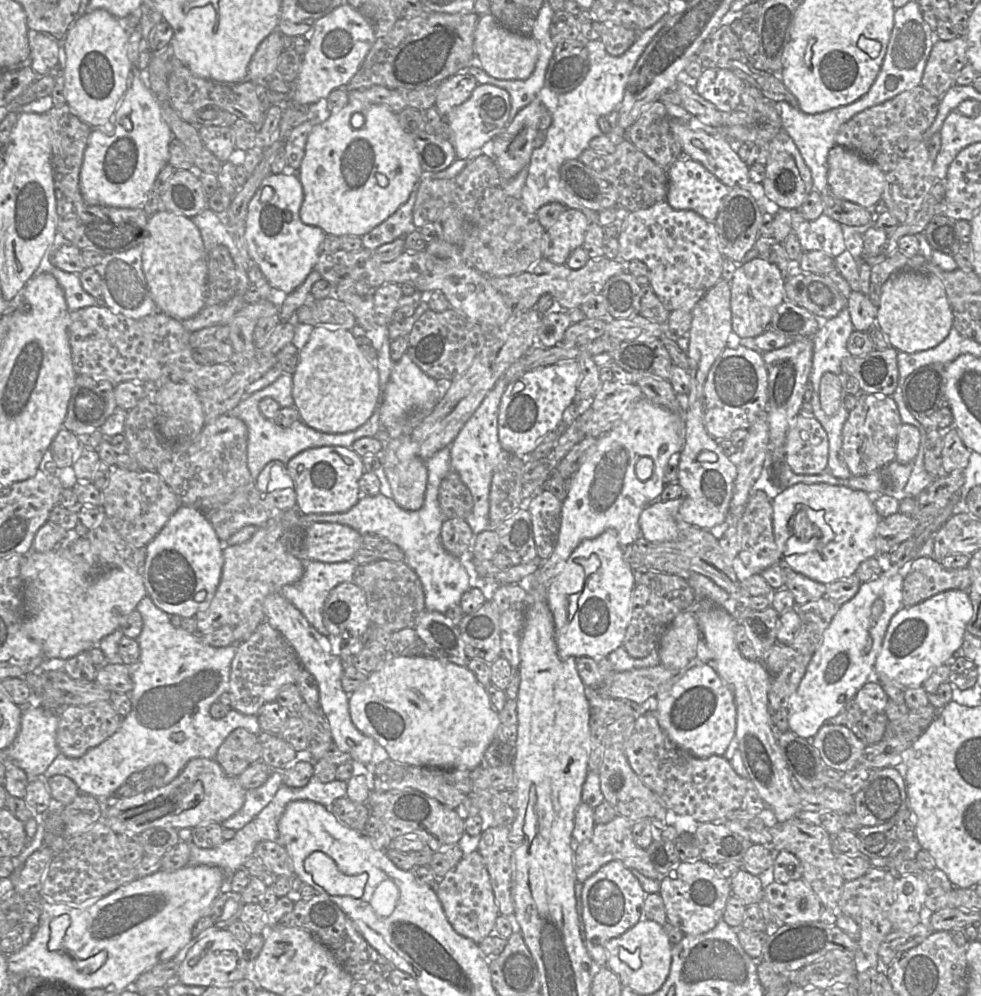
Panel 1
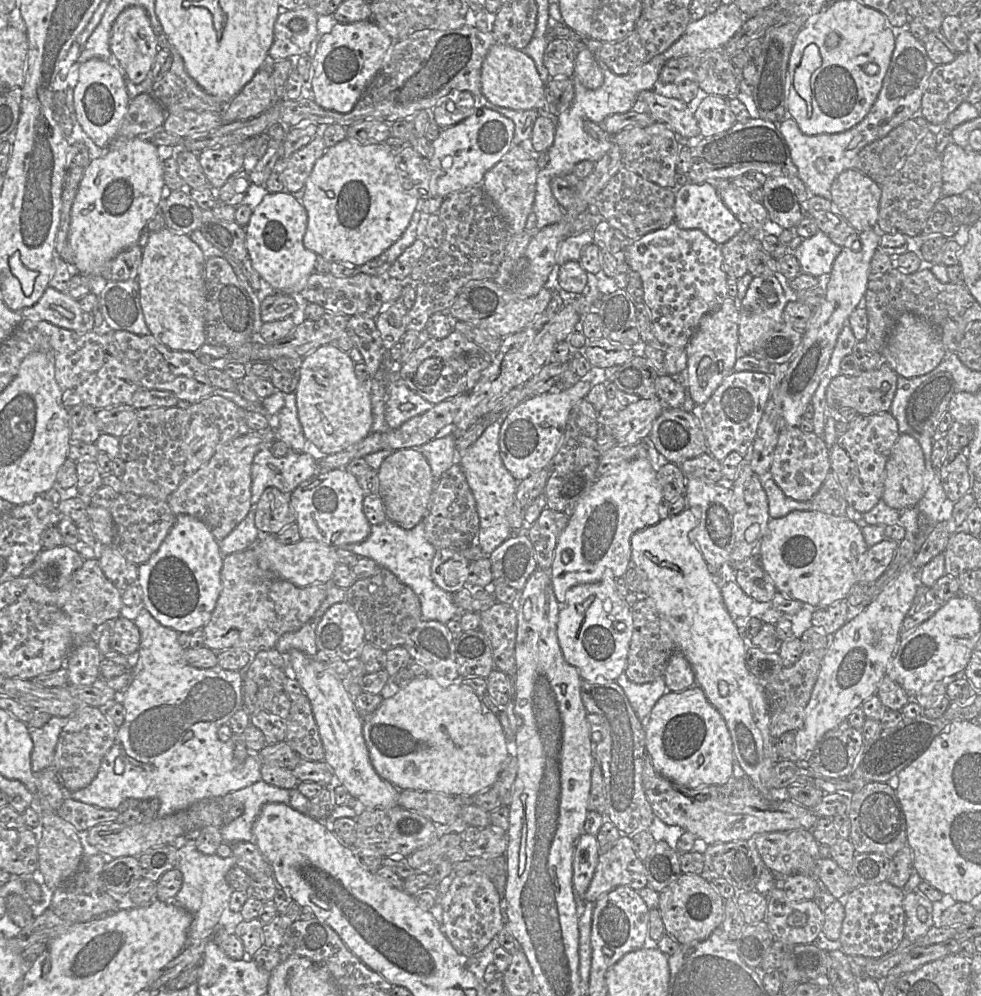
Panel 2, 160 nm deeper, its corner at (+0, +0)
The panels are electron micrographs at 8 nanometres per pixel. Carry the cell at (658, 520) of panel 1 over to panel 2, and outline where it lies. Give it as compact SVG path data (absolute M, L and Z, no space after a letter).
M687 504L680 514L670 515L656 525L633 534L631 561L647 574L646 595L654 600L657 610L671 626L674 651L675 649L680 650L688 659L695 674L696 684L702 688L708 701L725 720L732 739L734 757L758 792L764 798L768 798L769 778L779 759L775 750L775 740L770 734L768 698L764 688L746 666L748 642L742 637L725 607L720 591L721 585L717 584L715 573L693 541L693 531L697 526L698 520Z

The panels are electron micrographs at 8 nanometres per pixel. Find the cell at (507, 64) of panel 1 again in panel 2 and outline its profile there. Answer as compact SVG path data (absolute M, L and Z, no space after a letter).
M496 42L487 53L481 68L482 94L492 104L513 110L546 112L544 84L535 63L523 50Z

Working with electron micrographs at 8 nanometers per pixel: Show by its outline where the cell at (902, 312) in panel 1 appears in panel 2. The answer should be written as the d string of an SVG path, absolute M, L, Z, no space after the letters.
M904 313L897 319L888 337L883 350L883 360L889 364L898 376L914 378L934 370L945 354L946 349L942 343L939 330L915 314Z

